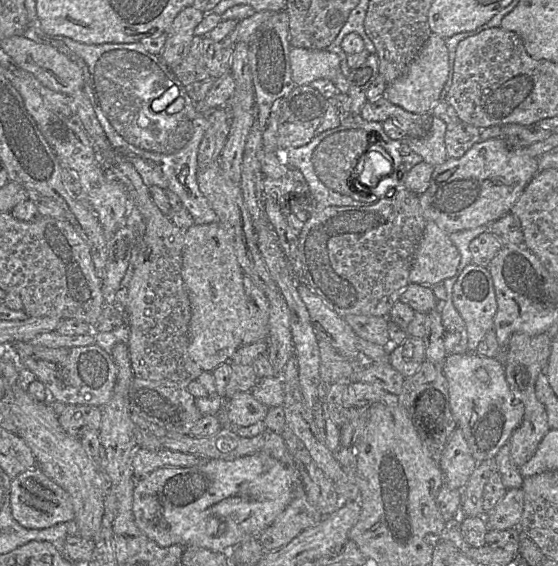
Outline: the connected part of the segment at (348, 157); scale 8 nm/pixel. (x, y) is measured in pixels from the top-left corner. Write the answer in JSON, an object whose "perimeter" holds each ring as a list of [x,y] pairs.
{"perimeter":[[[357,115],[349,124],[340,124],[337,128],[316,134],[306,145],[284,150],[286,164],[303,174],[316,202],[315,209],[327,206],[365,206],[377,202],[375,196],[363,196],[369,186],[360,184],[359,175],[363,169],[365,150],[378,141],[376,137],[378,134],[383,135],[382,132],[385,131],[381,122],[367,121]]]}

